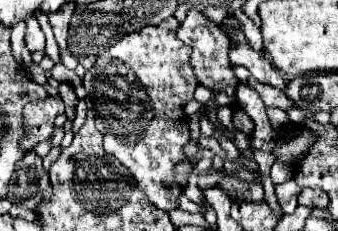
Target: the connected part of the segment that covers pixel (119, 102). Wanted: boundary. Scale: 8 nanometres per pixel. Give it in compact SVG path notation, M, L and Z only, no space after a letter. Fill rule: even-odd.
M169 17L159 25L145 25L143 31L125 35L121 39L125 53L135 53L139 65L123 69L123 63L111 61L109 65L95 65L83 79L97 113L97 127L107 129L101 131L103 149L117 157L135 175L147 199L165 211L177 209L177 197L183 193L183 187L175 179L175 165L187 161L183 151L185 143L189 143L185 105L193 99L193 91L199 85L189 65L191 47L175 37L177 27L179 21ZM107 79L115 79L117 85L107 83Z

